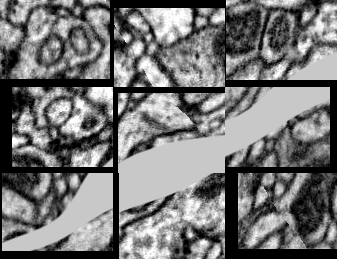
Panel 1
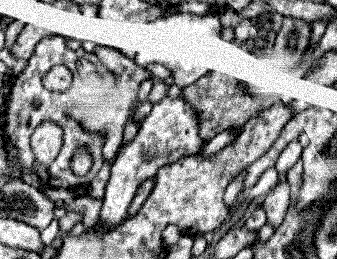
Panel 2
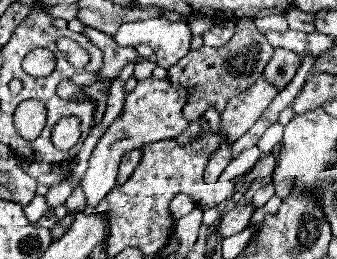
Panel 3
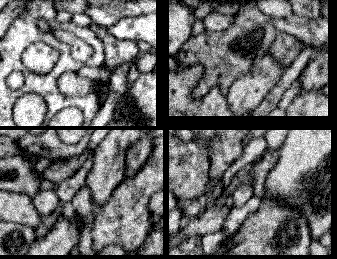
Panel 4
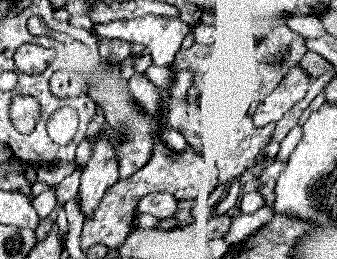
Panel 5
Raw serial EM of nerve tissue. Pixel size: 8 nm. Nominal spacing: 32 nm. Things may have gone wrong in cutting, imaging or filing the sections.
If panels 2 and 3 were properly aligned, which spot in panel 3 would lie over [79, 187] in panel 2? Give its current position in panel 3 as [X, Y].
[64, 160]

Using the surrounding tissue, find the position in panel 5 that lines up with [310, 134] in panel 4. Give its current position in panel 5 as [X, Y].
[324, 140]

